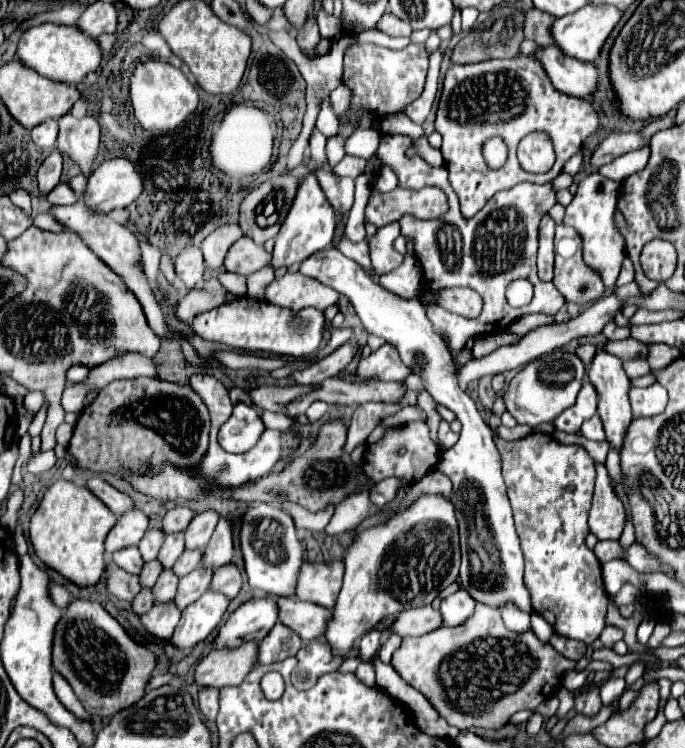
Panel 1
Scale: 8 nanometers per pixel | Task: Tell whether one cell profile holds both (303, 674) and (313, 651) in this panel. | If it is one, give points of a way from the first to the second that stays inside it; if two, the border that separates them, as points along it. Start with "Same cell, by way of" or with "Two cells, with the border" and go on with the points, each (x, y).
Same cell, by way of (309, 664)

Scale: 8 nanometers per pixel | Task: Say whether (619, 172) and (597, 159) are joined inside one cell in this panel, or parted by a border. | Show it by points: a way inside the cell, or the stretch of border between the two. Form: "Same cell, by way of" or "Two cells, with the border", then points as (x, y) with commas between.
Two cells, with the border (597, 170), (628, 152), (637, 152), (639, 149), (648, 146)

